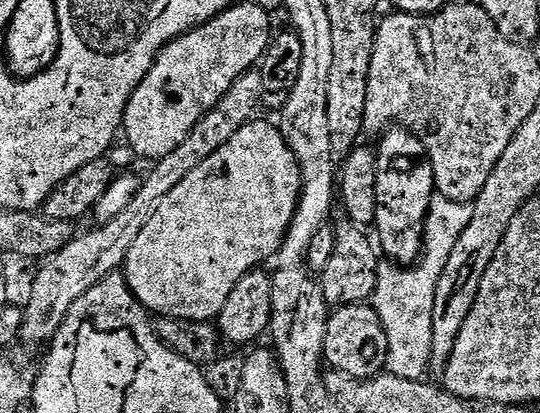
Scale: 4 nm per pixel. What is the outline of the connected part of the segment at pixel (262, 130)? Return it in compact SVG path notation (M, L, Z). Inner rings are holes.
M252 121L246 123L241 129L237 129L237 133L233 133L233 137L229 137L229 141L225 141L225 145L221 145L221 149L217 149L217 153L213 153L213 157L201 161L201 165L197 165L197 169L193 169L193 173L186 175L159 202L157 209L151 214L151 220L145 225L145 229L141 229L137 241L133 241L127 254L125 278L127 284L131 286L131 291L148 312L172 319L214 320L221 313L225 301L229 301L229 293L233 293L233 285L237 285L237 281L241 281L241 277L245 277L245 273L262 268L266 259L274 260L278 256L279 247L283 244L283 239L287 236L287 231L295 216L299 195L303 192L302 169L299 167L298 158L294 155L293 149L286 143L280 128L274 122L273 124L259 122Z

